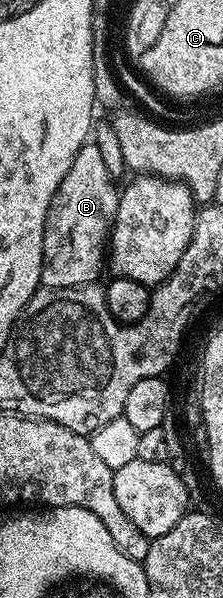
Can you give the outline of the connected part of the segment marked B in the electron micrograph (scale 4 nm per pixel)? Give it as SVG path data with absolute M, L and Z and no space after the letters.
M83 143L72 159L64 179L50 199L46 219L42 223L40 256L43 286L52 289L73 289L95 284L104 273L104 246L114 226L114 212L118 209L119 190L116 181L104 167L100 147Z

